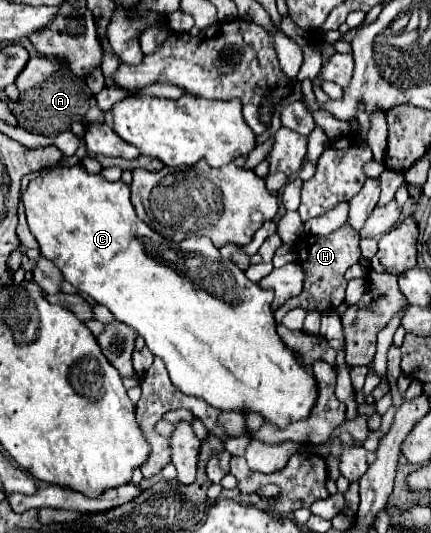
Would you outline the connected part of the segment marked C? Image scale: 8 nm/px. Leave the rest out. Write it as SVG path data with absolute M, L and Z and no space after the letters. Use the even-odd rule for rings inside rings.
M80 146L76 151L78 157L78 163L74 168L50 168L42 178L36 178L28 184L26 192L24 192L24 210L26 210L26 218L28 218L28 226L30 226L30 232L36 236L38 244L40 244L40 252L44 258L52 260L58 270L64 274L64 280L68 280L74 288L78 288L80 292L88 294L90 298L94 298L98 304L104 304L118 322L122 324L128 324L132 326L144 340L146 340L146 346L150 348L150 352L158 358L164 360L168 372L170 372L170 378L172 378L172 384L188 394L188 396L196 396L196 398L202 398L206 400L210 406L218 408L220 412L242 412L242 414L250 414L250 412L256 412L264 418L264 422L270 422L274 424L276 428L286 428L288 424L296 422L296 420L304 420L310 416L310 410L314 408L316 404L316 398L318 398L318 384L316 384L316 378L312 374L312 370L302 362L302 358L292 352L284 340L278 336L276 332L276 320L274 320L274 314L270 310L270 304L272 304L272 298L274 298L274 292L270 288L262 288L258 286L256 282L248 280L244 276L244 272L232 264L232 262L224 262L224 258L220 256L218 248L208 240L208 238L186 238L182 242L174 242L174 240L168 240L168 238L162 238L158 232L154 232L146 222L142 222L138 216L136 216L136 210L132 206L132 200L130 200L130 188L126 184L122 184L120 180L118 182L108 182L104 180L100 174L88 174L84 168L82 168L80 162L88 154L85 146ZM206 260L214 260L214 270L210 270L210 264L204 264Z

